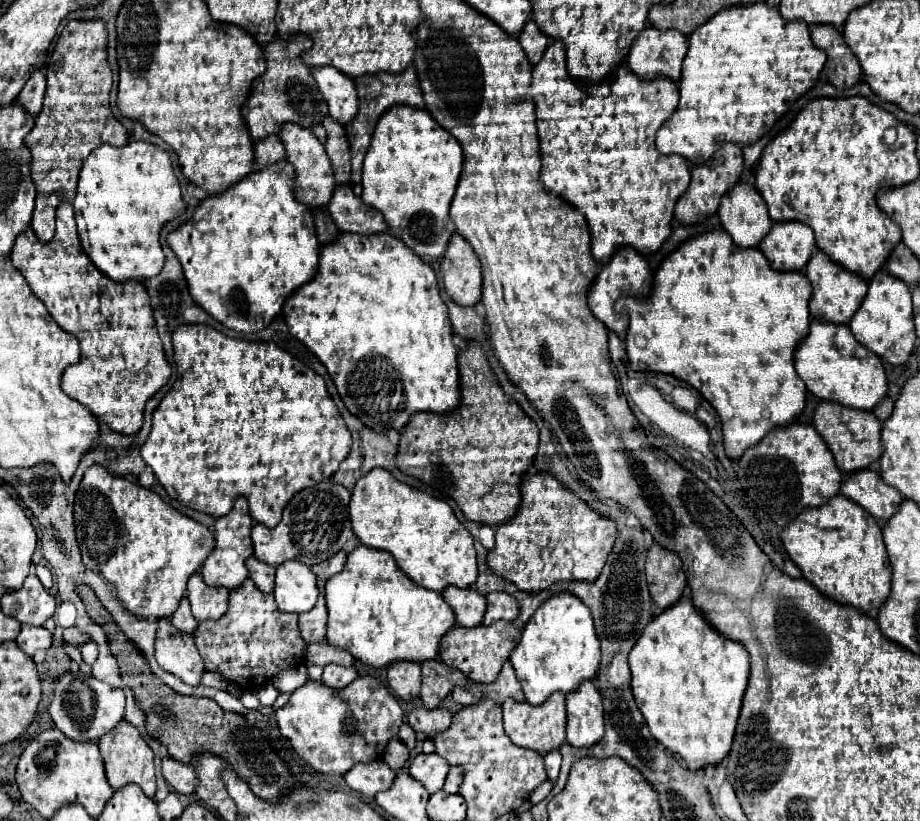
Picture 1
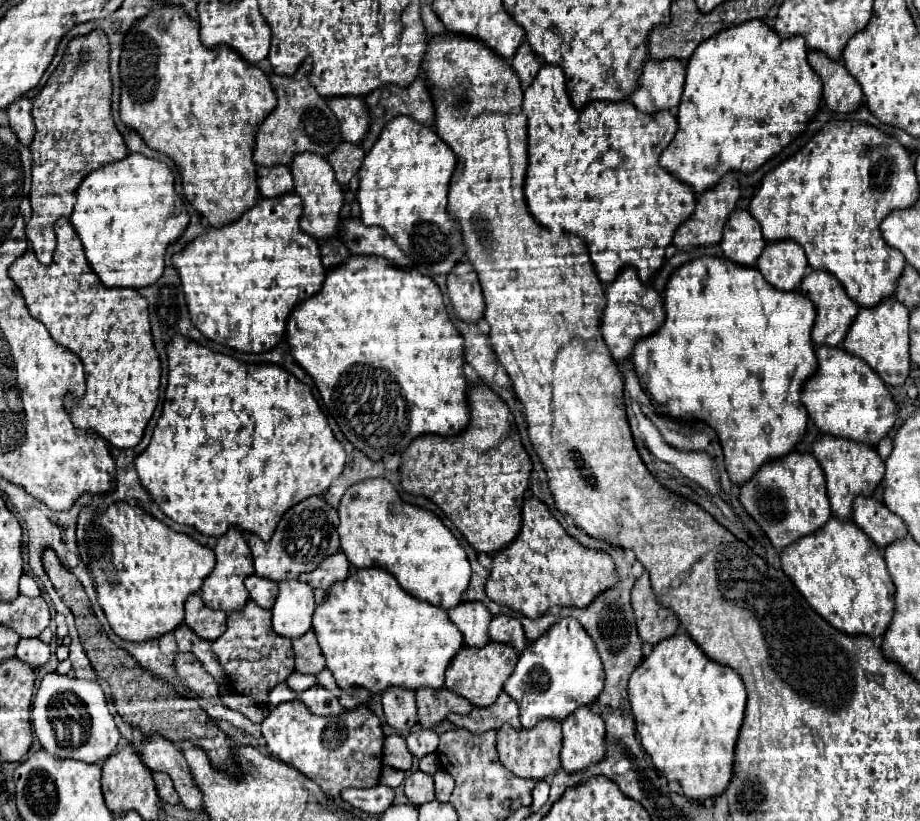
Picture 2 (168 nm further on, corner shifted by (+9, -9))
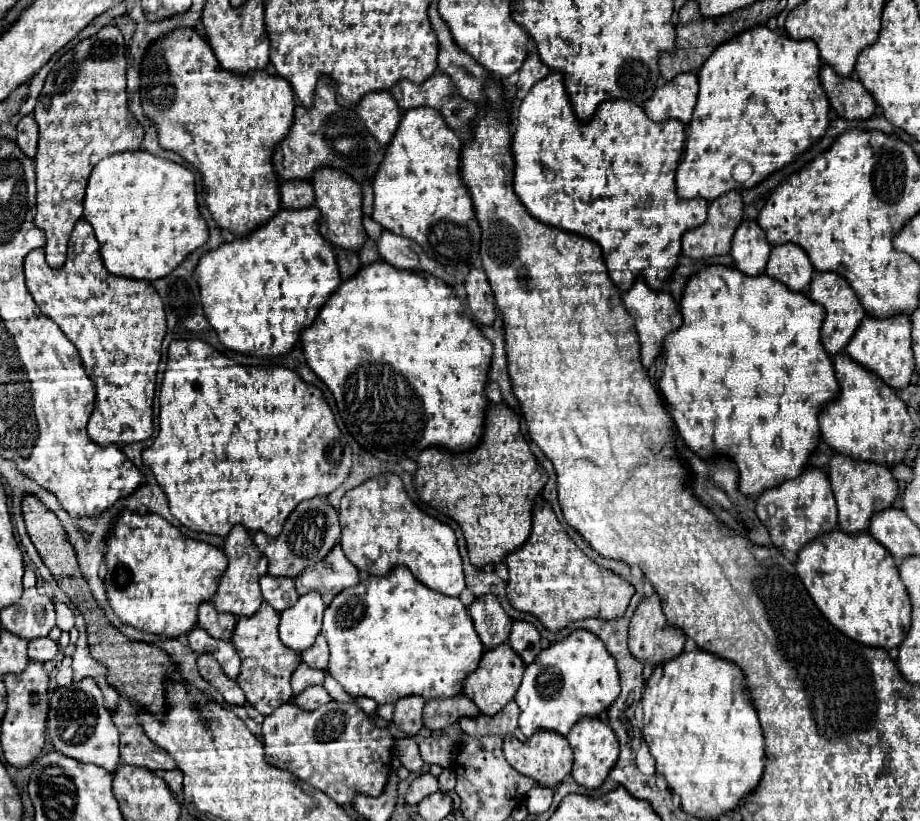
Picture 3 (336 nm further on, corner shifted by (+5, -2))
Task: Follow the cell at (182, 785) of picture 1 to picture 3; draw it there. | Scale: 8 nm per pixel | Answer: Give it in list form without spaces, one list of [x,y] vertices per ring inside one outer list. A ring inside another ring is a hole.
[[[155,770],[155,774],[167,782],[167,786],[171,788],[173,794],[179,794],[183,790],[183,774],[181,774],[181,770]]]

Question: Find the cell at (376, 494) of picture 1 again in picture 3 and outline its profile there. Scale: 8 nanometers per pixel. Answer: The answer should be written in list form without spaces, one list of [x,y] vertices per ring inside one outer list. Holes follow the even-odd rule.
[[[385,472],[365,480],[341,498],[341,548],[345,556],[363,572],[385,574],[393,566],[407,566],[413,576],[435,592],[459,596],[465,588],[463,562],[453,528],[419,510],[403,490],[397,474]]]

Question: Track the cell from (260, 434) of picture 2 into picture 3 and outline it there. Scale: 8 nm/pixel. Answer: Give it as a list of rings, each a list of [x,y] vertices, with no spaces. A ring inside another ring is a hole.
[[[173,340],[169,346],[169,362],[167,362],[167,370],[163,376],[163,386],[161,386],[161,412],[159,412],[159,436],[155,438],[155,442],[143,450],[143,464],[147,468],[151,468],[151,472],[155,474],[157,484],[163,488],[167,500],[169,500],[169,508],[171,514],[187,528],[195,530],[195,532],[207,532],[207,534],[217,534],[217,536],[227,536],[229,530],[235,524],[243,524],[247,530],[261,530],[267,536],[277,536],[281,534],[283,522],[287,520],[287,516],[293,512],[293,508],[309,498],[315,496],[327,496],[331,494],[335,488],[341,486],[341,482],[349,476],[349,468],[351,468],[351,448],[349,444],[339,444],[339,428],[335,424],[333,412],[327,406],[327,402],[321,396],[321,390],[315,388],[313,384],[307,386],[295,372],[291,372],[285,366],[275,366],[275,368],[263,368],[261,372],[253,366],[241,366],[235,364],[231,358],[227,358],[225,354],[219,354],[211,344],[203,342],[203,340]],[[341,446],[339,456],[333,454],[335,448]]]

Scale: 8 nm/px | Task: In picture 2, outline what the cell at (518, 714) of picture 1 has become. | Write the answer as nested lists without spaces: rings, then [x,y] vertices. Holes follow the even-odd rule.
[[[539,721],[533,729],[521,729],[513,731],[509,725],[503,725],[497,731],[497,753],[503,767],[507,767],[511,773],[523,779],[543,781],[547,777],[553,777],[561,769],[561,723],[557,721]]]

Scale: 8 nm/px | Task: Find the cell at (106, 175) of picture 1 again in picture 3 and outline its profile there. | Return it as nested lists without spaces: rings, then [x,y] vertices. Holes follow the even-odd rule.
[[[145,150],[121,152],[101,160],[89,178],[83,202],[83,218],[93,226],[97,242],[101,246],[101,258],[109,274],[135,280],[157,280],[173,272],[187,254],[203,246],[209,238],[205,220],[197,210],[195,200],[195,174],[183,164],[157,158]]]

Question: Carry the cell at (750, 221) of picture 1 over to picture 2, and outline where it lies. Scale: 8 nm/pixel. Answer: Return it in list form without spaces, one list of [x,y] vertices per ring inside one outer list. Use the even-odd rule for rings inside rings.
[[[733,211],[733,217],[725,223],[721,249],[729,261],[741,267],[755,267],[765,249],[761,225],[747,211]]]

